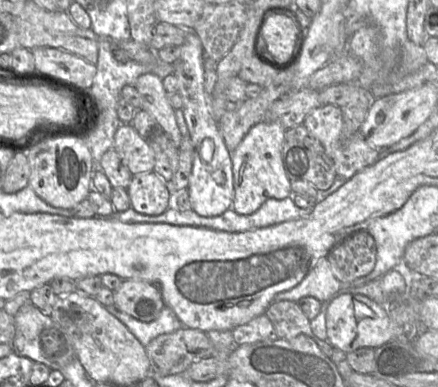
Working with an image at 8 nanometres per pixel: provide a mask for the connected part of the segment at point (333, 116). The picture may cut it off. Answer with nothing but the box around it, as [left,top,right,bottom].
[302,104,379,180]

